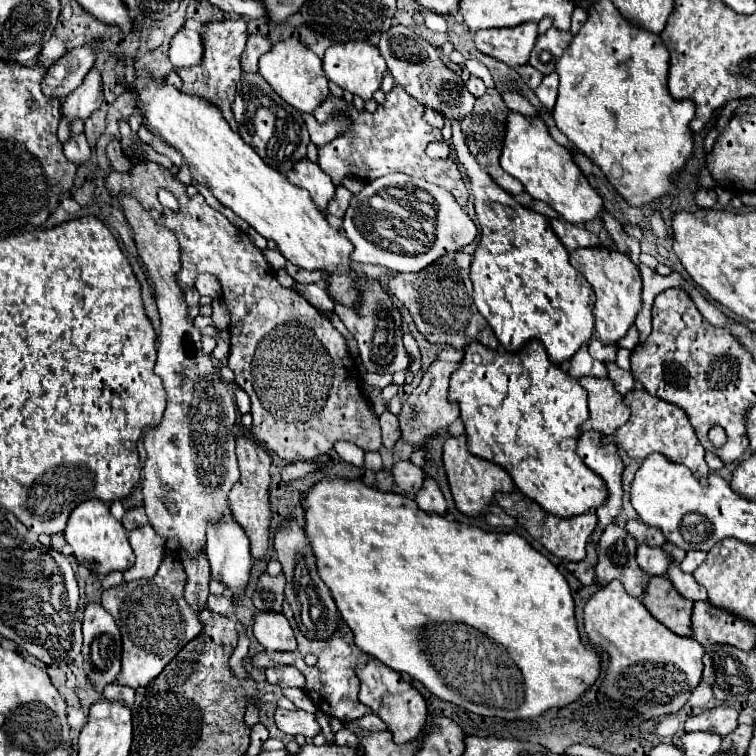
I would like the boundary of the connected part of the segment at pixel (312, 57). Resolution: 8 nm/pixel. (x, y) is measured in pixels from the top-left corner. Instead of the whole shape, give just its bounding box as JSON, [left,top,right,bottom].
[260,38,330,112]

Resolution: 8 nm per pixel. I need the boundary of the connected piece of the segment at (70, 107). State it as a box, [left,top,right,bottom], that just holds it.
[62,68,102,124]

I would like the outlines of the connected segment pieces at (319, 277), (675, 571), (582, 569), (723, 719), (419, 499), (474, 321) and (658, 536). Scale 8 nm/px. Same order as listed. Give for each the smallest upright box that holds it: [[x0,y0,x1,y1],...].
[[286,264,324,284],[666,564,706,602],[566,542,596,584],[684,706,738,736],[416,478,446,514],[388,256,498,350],[626,520,664,546]]

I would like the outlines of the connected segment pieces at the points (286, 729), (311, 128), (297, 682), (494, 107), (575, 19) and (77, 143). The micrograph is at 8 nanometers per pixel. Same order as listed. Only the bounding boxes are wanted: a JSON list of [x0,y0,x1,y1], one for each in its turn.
[[274,708,320,740],[302,114,348,146],[266,666,304,688],[462,88,524,196],[570,8,588,34],[64,134,90,166]]

